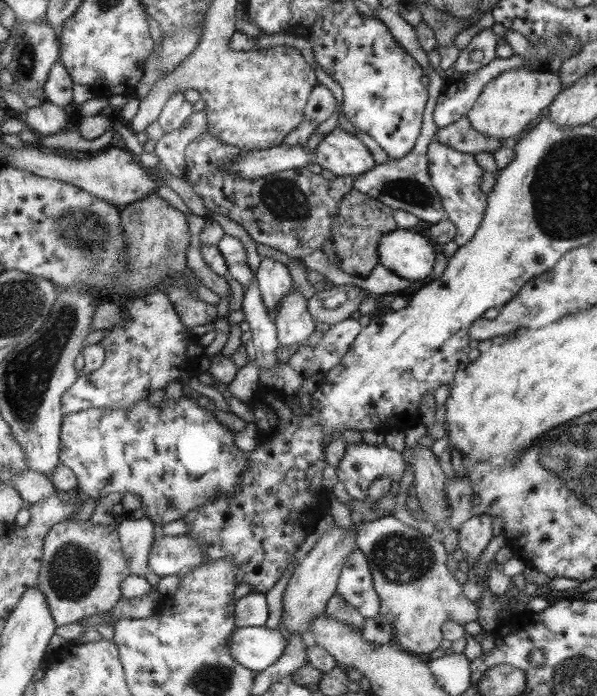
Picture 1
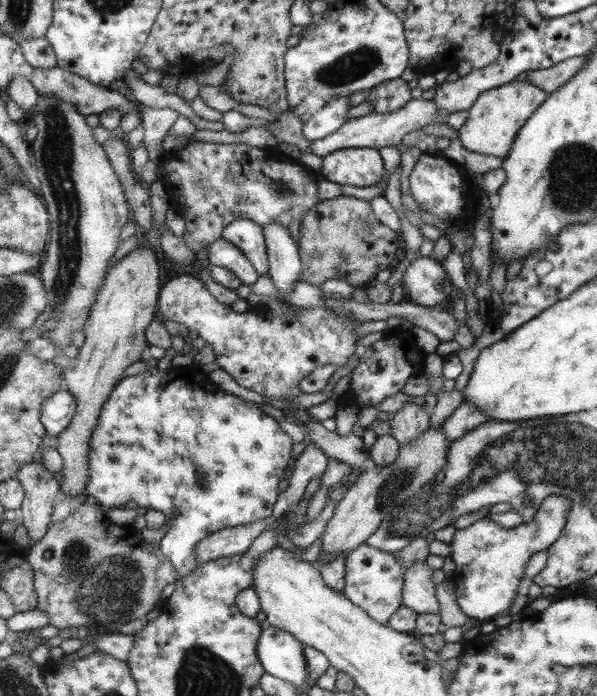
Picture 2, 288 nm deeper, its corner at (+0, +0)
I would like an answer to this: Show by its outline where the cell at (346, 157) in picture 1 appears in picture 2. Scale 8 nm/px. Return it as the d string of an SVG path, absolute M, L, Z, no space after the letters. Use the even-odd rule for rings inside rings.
M353 148L335 150L323 158L323 168L317 176L325 182L335 182L339 186L375 186L381 180L383 162L379 150L373 148Z

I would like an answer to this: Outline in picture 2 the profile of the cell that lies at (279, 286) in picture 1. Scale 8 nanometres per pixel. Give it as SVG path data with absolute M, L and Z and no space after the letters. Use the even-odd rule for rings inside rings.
M237 218L221 230L221 240L227 240L237 246L243 256L253 264L259 276L267 274L267 248L261 226L247 218Z

